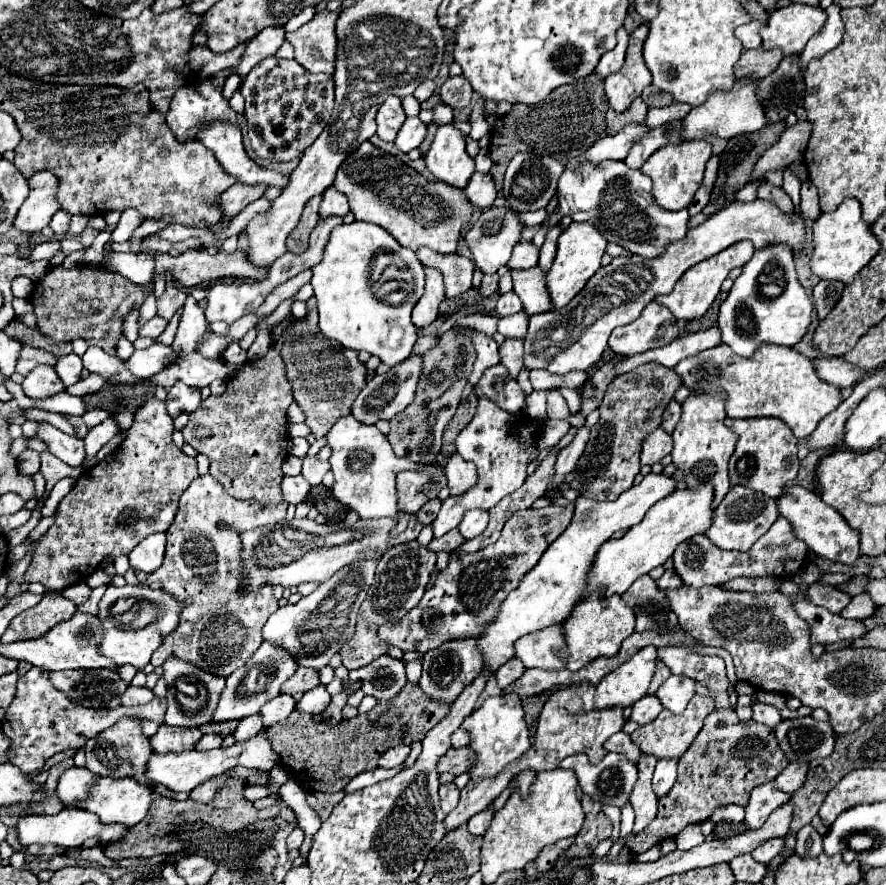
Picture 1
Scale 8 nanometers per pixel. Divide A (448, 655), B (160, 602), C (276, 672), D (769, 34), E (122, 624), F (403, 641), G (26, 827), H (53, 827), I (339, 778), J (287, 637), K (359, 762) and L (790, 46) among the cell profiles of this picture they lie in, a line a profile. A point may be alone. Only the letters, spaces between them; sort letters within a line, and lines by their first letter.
A
B E
C
D L
F
G H
I K
J

